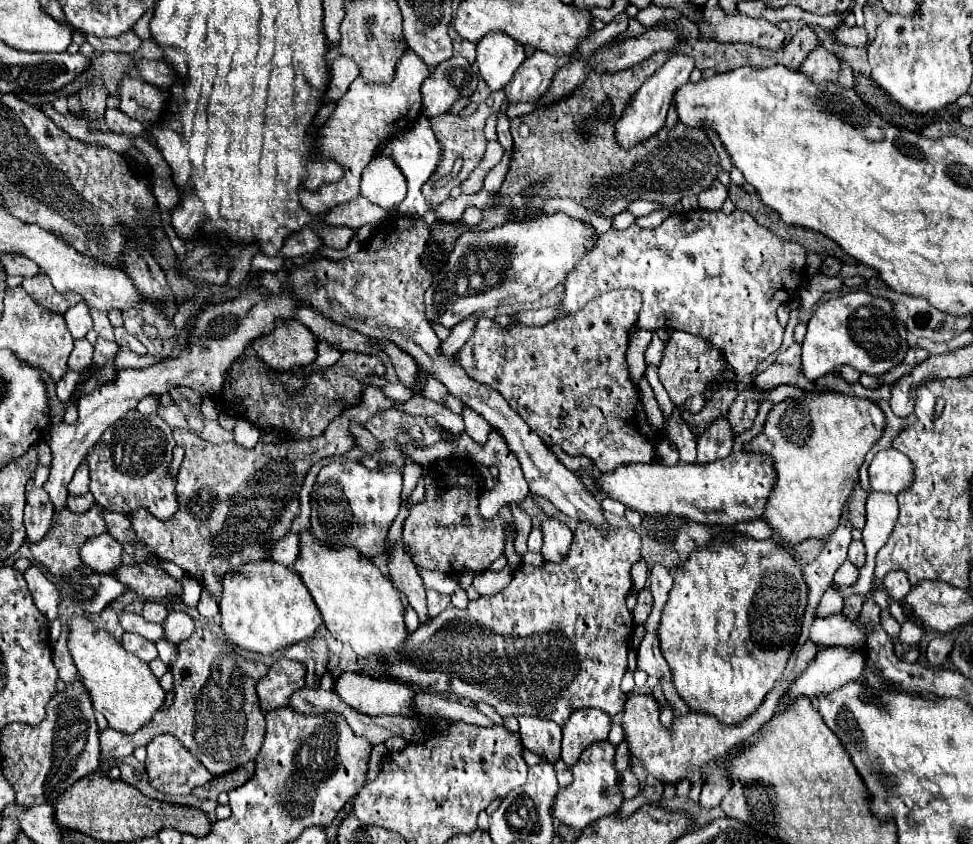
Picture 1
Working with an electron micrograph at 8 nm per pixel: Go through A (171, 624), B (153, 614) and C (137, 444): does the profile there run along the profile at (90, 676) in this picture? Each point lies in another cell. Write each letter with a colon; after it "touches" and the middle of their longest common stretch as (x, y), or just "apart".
A: apart
B: apart
C: apart

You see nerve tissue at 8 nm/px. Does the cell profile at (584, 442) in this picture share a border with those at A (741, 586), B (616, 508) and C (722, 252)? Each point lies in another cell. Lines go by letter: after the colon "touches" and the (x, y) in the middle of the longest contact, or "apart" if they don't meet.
A: apart
B: apart
C: touches (611, 291)

